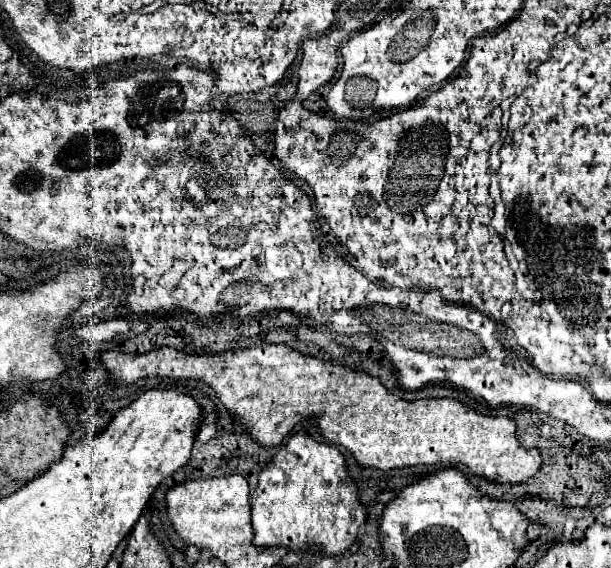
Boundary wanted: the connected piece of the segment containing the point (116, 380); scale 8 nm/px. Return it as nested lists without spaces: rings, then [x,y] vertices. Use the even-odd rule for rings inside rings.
[[[267,344],[259,348],[227,350],[227,352],[215,352],[215,354],[203,354],[203,356],[193,356],[193,354],[185,354],[175,348],[163,346],[159,350],[143,354],[143,360],[139,354],[109,350],[101,354],[101,362],[111,370],[113,384],[121,386],[121,384],[133,384],[135,380],[149,374],[147,366],[151,364],[151,354],[161,356],[161,360],[157,356],[157,364],[161,370],[173,372],[173,376],[179,376],[179,378],[195,378],[209,384],[217,392],[225,408],[233,416],[237,416],[237,420],[241,422],[241,428],[245,428],[263,446],[279,446],[283,438],[289,436],[293,428],[303,422],[303,418],[317,416],[317,428],[321,430],[325,440],[351,450],[355,460],[365,468],[393,470],[393,468],[419,466],[419,464],[451,464],[451,466],[465,464],[477,476],[483,476],[495,482],[509,482],[509,484],[521,484],[529,480],[531,476],[535,476],[541,468],[539,448],[521,446],[517,438],[517,426],[509,418],[477,414],[473,408],[453,398],[423,398],[423,400],[409,402],[389,392],[379,378],[369,376],[367,372],[353,370],[343,364],[325,362],[321,358],[305,356],[289,348],[287,344]]]

